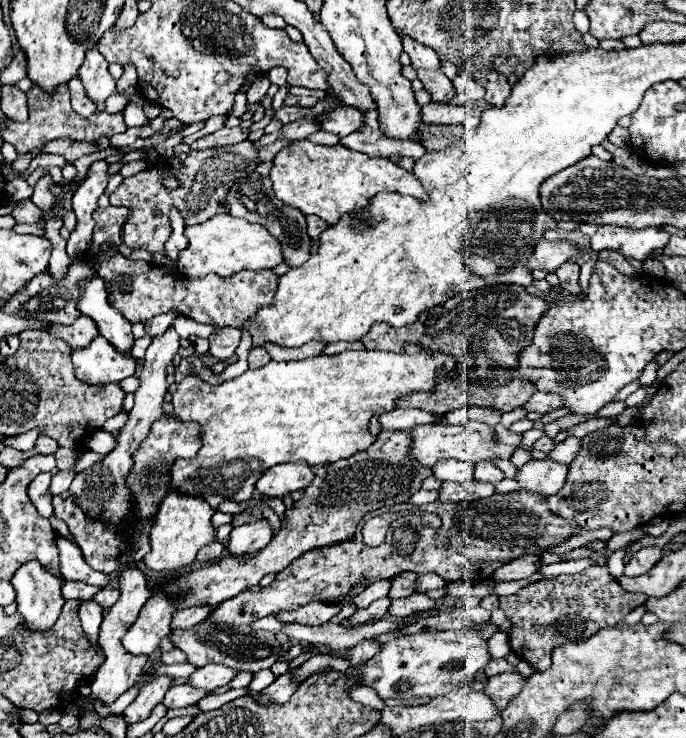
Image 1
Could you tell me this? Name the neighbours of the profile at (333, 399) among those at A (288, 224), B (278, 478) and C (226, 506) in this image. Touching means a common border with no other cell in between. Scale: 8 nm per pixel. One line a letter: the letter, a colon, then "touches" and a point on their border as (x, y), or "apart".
A: apart
B: touches (281, 463)
C: touches (231, 500)

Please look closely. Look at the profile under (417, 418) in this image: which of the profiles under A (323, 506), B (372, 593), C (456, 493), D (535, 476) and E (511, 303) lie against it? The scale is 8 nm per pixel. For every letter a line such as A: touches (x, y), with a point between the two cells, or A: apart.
A: touches (395, 430)
B: apart
C: apart
D: apart
E: touches (422, 409)

